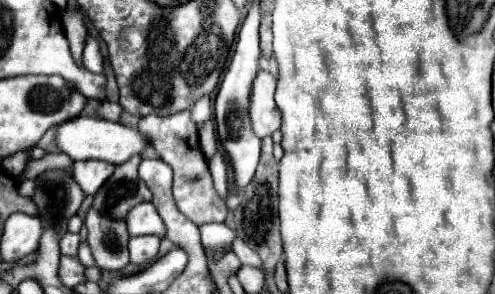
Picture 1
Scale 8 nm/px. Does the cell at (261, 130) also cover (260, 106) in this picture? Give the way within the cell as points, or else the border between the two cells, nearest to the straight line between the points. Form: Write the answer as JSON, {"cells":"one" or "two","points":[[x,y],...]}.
{"cells":"one","points":[[258,118]]}

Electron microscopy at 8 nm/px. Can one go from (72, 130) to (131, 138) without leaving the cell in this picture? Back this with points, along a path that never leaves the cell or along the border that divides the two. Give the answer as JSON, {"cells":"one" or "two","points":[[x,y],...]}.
{"cells":"one","points":[[102,136]]}

